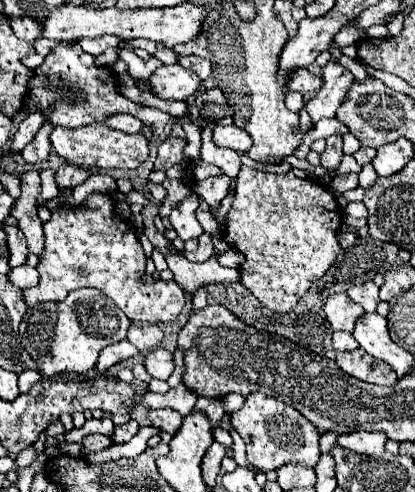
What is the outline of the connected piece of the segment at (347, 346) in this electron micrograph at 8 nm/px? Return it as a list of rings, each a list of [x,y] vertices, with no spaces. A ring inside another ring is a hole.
[[[333,333],[333,349],[335,351],[353,351],[357,349],[359,343],[351,333]]]

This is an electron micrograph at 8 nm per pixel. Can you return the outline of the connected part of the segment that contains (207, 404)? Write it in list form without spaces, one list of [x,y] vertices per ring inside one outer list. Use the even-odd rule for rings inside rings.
[[[199,397],[197,399],[197,405],[195,405],[195,411],[203,413],[209,419],[211,429],[215,429],[217,423],[225,415],[225,409],[223,409],[223,401],[221,399],[203,399],[203,397]]]

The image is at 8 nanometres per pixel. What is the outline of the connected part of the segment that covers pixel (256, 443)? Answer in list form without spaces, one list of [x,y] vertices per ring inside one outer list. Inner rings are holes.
[[[263,393],[247,395],[243,407],[231,415],[231,425],[247,445],[247,461],[261,473],[277,471],[293,461],[307,467],[315,467],[319,461],[319,429],[297,409],[277,401],[275,397]]]

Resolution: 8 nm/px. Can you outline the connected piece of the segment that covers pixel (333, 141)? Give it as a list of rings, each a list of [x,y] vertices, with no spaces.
[[[331,135],[325,139],[327,141],[327,147],[325,151],[321,153],[321,165],[325,169],[337,169],[339,163],[341,163],[341,157],[343,157],[343,151],[341,151],[341,145],[343,145],[343,137],[341,135]]]

